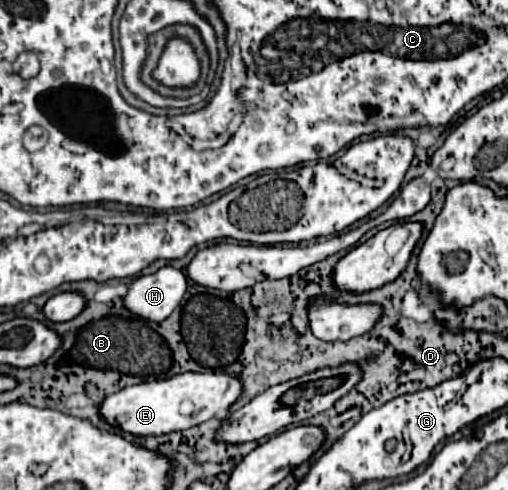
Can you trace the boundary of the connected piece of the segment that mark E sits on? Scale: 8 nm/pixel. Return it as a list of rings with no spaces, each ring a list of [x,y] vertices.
[[[186,372],[186,374],[176,374],[160,380],[126,386],[110,394],[108,398],[104,398],[100,406],[100,416],[108,424],[118,426],[132,436],[142,436],[142,438],[164,436],[206,422],[216,414],[228,410],[230,404],[240,396],[240,392],[242,392],[242,384],[238,382],[238,378],[226,372],[220,374]]]

